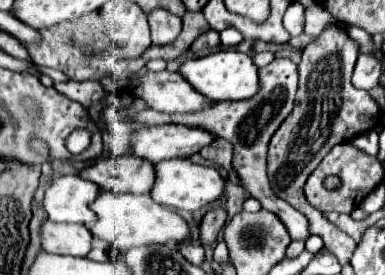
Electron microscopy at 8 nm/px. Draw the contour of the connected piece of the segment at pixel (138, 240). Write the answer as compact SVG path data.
M102 190L96 200L92 200L92 210L96 214L96 222L88 228L92 236L106 240L116 250L128 250L142 244L172 244L188 238L188 224L182 216L156 204L148 194L118 194L110 190Z

